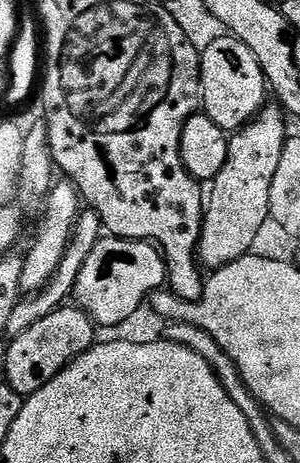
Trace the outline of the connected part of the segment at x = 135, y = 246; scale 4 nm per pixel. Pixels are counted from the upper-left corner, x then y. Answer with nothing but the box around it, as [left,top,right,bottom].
[73,235,167,326]

